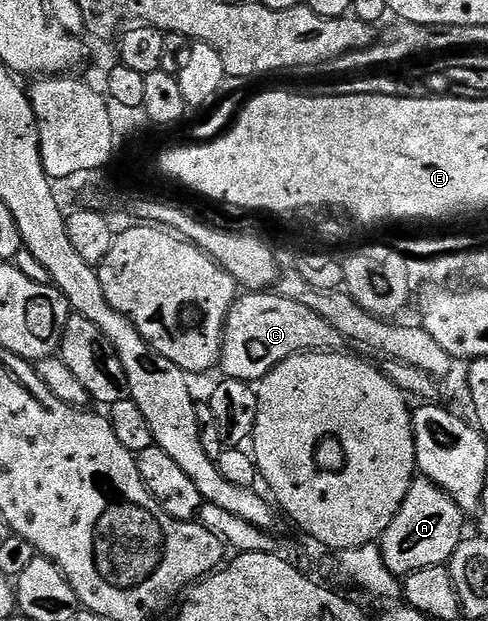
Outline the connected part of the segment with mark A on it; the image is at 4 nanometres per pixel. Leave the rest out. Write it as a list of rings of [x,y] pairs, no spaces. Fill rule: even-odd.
[[[413,480],[410,491],[390,527],[386,527],[378,548],[386,567],[397,577],[404,579],[409,574],[423,568],[447,566],[460,541],[466,537],[464,532],[466,514],[450,499],[446,491],[439,489],[430,480]]]

